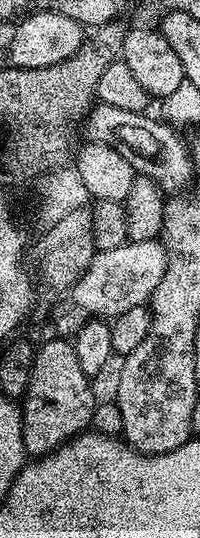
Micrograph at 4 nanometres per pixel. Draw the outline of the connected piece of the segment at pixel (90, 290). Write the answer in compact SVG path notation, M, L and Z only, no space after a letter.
M158 239L146 241L127 241L120 244L118 248L98 251L94 260L88 265L88 269L76 281L76 285L71 287L66 299L62 303L62 308L58 311L54 323L58 326L57 334L62 337L74 337L90 320L97 320L99 317L115 317L142 304L149 304L152 293L156 285L166 272L166 249Z

